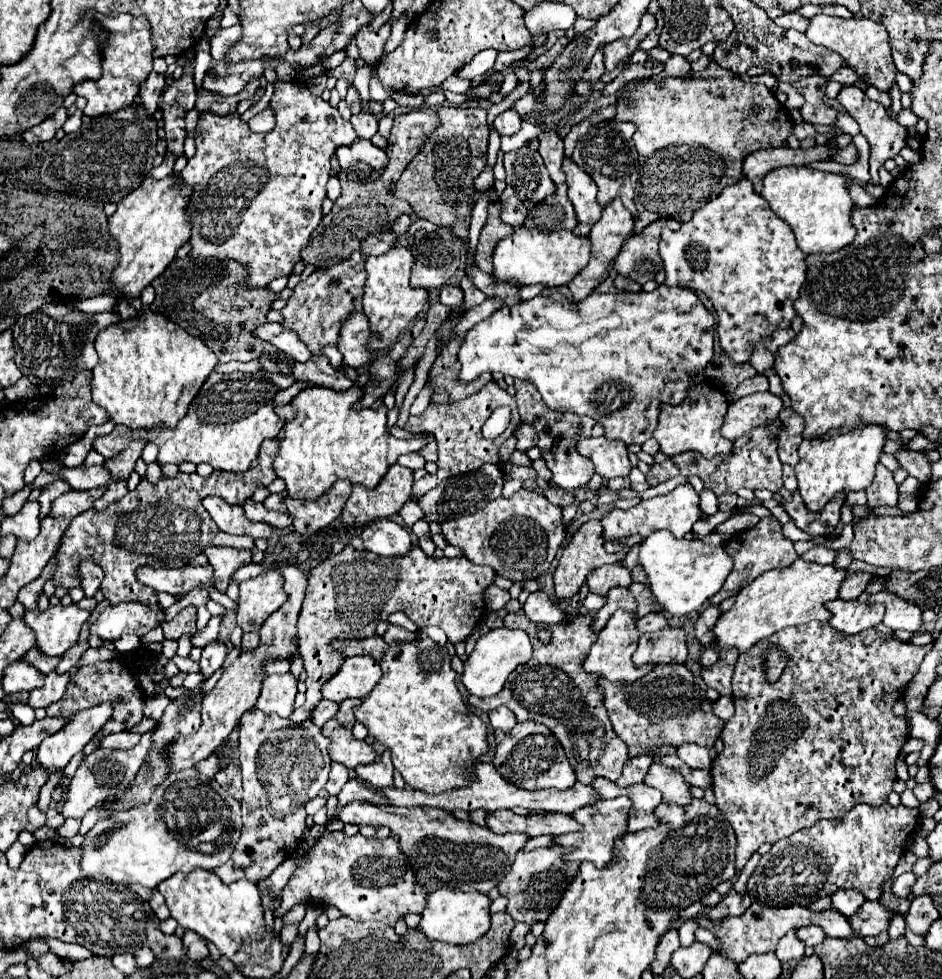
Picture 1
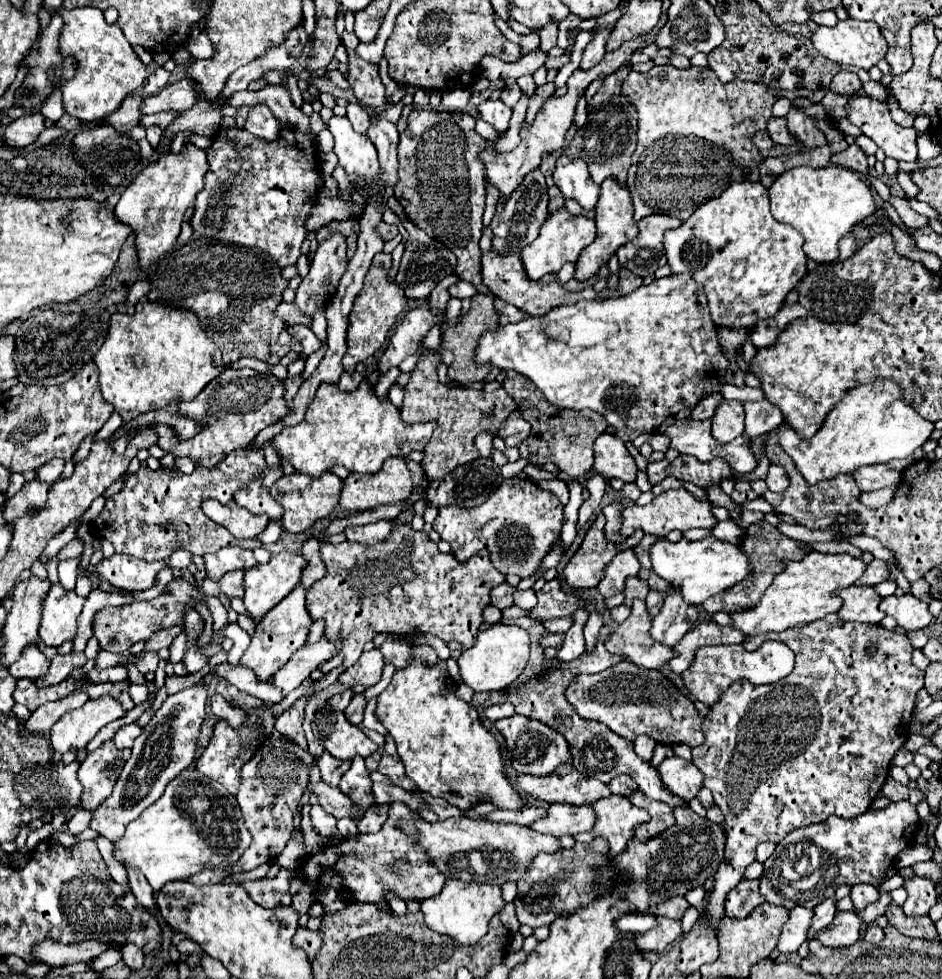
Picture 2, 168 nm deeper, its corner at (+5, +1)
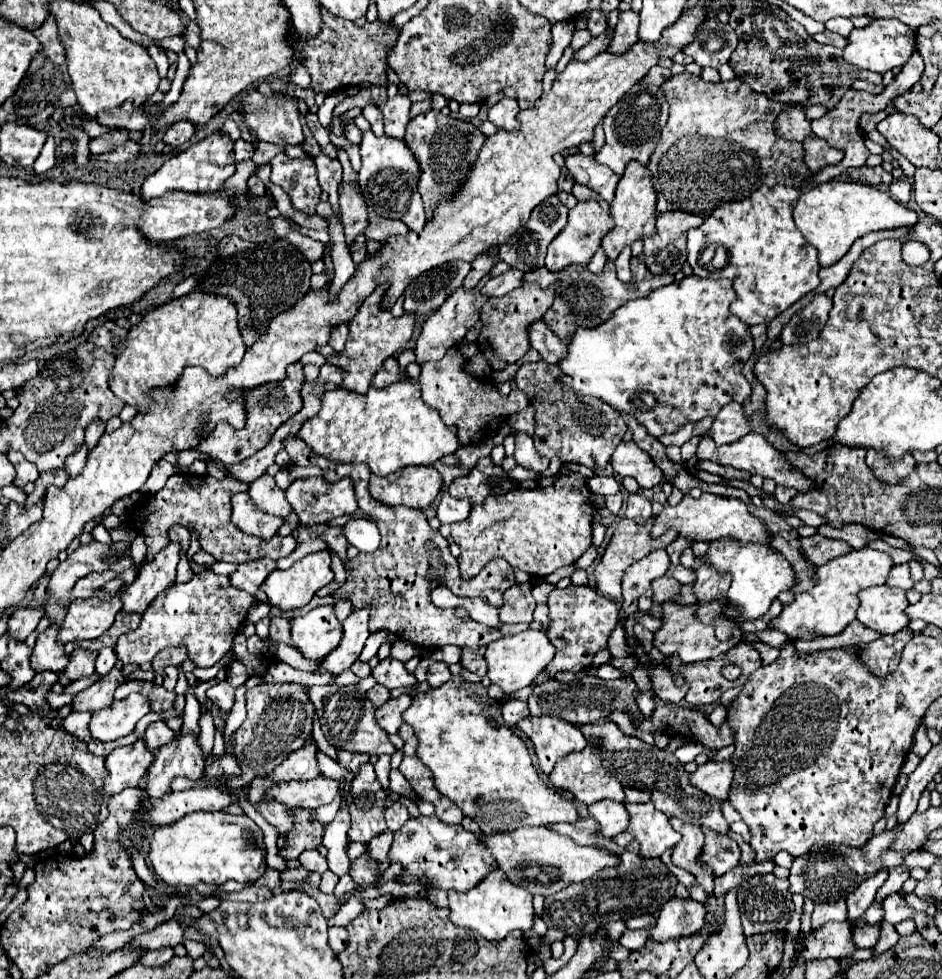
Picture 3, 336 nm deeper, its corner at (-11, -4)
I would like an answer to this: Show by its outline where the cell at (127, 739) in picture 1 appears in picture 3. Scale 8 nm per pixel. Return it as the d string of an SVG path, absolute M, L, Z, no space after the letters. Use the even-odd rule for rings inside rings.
M154 722L154 724L150 724L148 730L146 730L144 744L146 744L146 748L156 750L156 748L172 742L174 738L176 738L176 734L174 734L164 722Z

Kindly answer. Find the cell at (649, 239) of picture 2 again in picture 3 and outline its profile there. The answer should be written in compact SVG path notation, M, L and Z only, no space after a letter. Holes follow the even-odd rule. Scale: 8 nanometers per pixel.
M662 212L656 234L644 240L646 266L654 274L676 274L686 262L686 232L704 222L702 216L688 212Z

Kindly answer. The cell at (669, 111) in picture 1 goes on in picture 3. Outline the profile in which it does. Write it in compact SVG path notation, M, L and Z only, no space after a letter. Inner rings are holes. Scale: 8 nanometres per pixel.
M678 74L662 84L664 94L670 102L670 118L662 130L662 140L656 146L648 168L652 172L654 190L658 196L658 212L682 210L700 216L710 216L708 212L730 200L744 200L760 186L800 186L810 180L810 172L804 164L802 144L796 140L782 140L774 134L774 121L782 104L768 100L748 88L740 78L730 82L710 84L694 74Z

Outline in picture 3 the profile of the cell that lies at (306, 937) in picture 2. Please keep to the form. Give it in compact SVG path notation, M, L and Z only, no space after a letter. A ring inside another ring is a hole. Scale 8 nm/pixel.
M334 926L330 928L330 948L340 954L344 948L346 948L346 942L348 942L348 932L344 926Z

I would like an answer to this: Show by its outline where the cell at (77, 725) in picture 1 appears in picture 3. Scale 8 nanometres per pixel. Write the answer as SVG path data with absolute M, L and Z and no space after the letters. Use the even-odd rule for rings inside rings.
M130 694L124 700L114 700L108 708L96 710L90 720L90 734L96 740L110 742L128 736L136 722L150 712L150 700L142 694Z

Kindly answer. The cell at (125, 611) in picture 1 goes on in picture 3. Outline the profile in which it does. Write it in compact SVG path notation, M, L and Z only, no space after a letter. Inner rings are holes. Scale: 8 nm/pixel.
M202 570L188 582L172 584L156 596L156 600L146 608L140 626L118 638L118 658L124 664L144 666L168 646L186 646L188 658L198 668L210 668L218 664L220 658L232 648L232 640L244 626L248 608L254 602L256 598L252 594L232 588L228 576Z

